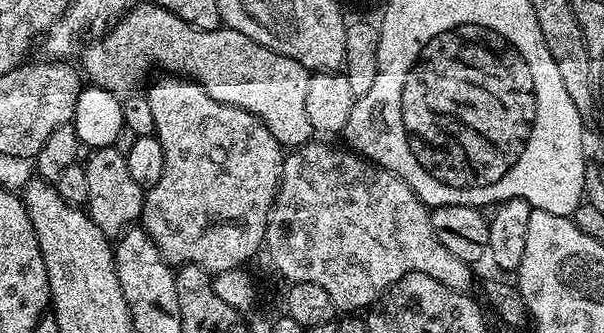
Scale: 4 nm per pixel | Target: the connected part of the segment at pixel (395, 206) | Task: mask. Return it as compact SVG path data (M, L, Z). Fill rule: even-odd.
M332 143L302 144L285 157L281 184L267 218L263 245L278 274L295 284L315 282L315 286L327 290L334 309L345 314L368 309L381 293L409 272L427 274L427 278L435 278L435 282L443 282L443 286L451 290L468 293L473 284L474 269L455 258L455 254L435 238L435 230L429 221L430 209L413 193L411 186L364 156L344 147L332 148L329 144Z

